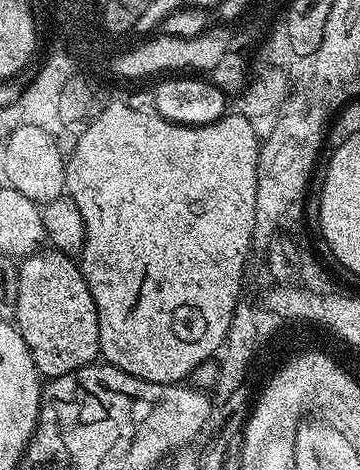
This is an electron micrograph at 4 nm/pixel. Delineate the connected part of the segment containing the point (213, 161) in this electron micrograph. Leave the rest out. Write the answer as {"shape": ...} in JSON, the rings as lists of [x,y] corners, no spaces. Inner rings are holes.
{"shape":[[[115,106],[102,115],[97,125],[89,131],[85,138],[81,141],[80,146],[76,146],[72,153],[67,156],[65,164],[65,189],[69,196],[75,201],[75,205],[79,205],[79,213],[83,213],[83,225],[85,226],[85,244],[79,256],[79,266],[81,272],[85,275],[87,285],[91,289],[91,297],[95,301],[95,309],[99,317],[99,345],[101,346],[100,358],[104,360],[108,366],[118,367],[123,373],[127,373],[131,377],[139,377],[148,383],[163,383],[166,385],[181,385],[186,382],[192,375],[197,366],[203,362],[207,362],[216,355],[221,343],[223,343],[227,333],[228,326],[231,325],[232,315],[235,313],[236,305],[243,298],[241,291],[241,282],[245,279],[245,264],[250,262],[247,255],[247,249],[252,246],[253,229],[255,223],[255,213],[257,212],[257,173],[258,170],[253,165],[254,162],[254,146],[255,134],[254,129],[248,123],[247,118],[238,113],[226,113],[221,119],[215,120],[209,124],[199,124],[197,126],[189,126],[187,124],[173,123],[171,120],[165,119],[163,116],[154,113],[152,110],[144,109],[136,111],[134,107],[125,110],[125,106]]]}

